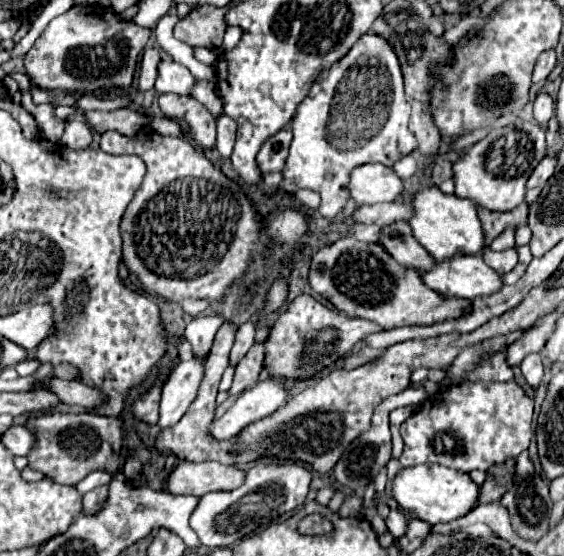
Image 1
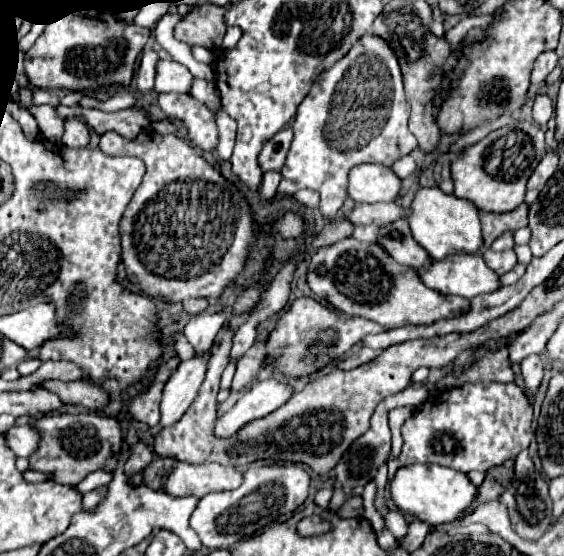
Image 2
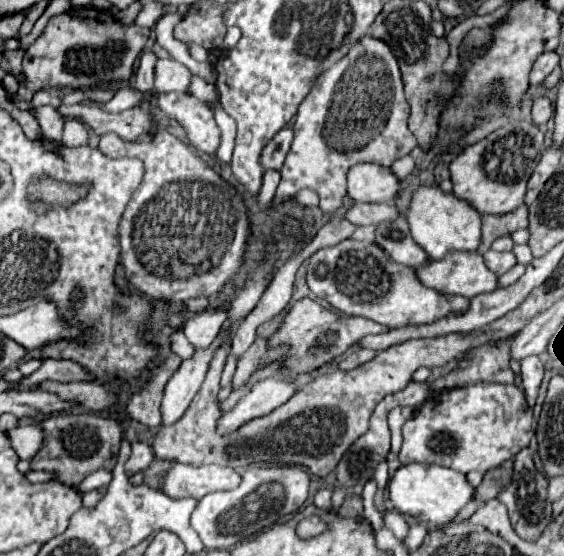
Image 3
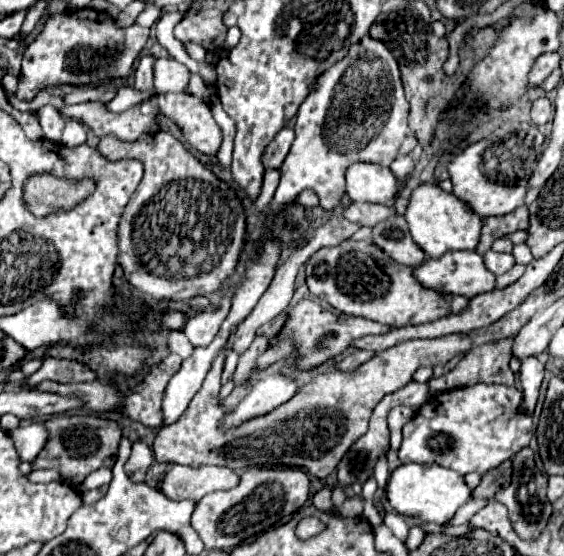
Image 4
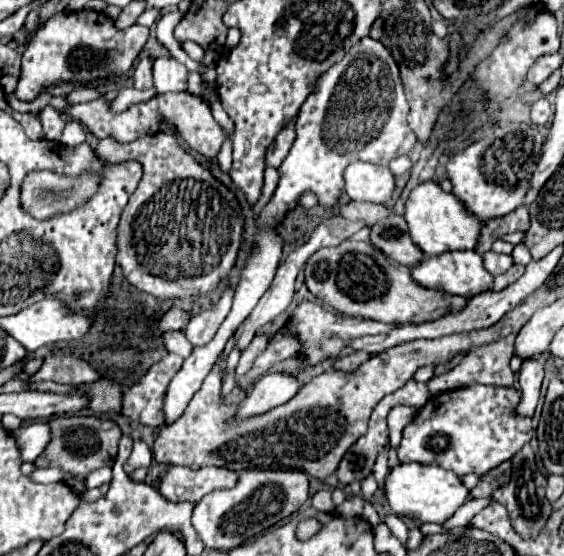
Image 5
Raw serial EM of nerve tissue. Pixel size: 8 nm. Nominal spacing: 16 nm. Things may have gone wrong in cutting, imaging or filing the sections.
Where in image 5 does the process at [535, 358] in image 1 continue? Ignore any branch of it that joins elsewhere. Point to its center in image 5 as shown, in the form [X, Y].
[532, 375]

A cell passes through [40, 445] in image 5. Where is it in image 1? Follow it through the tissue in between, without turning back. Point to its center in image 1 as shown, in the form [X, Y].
[21, 440]

